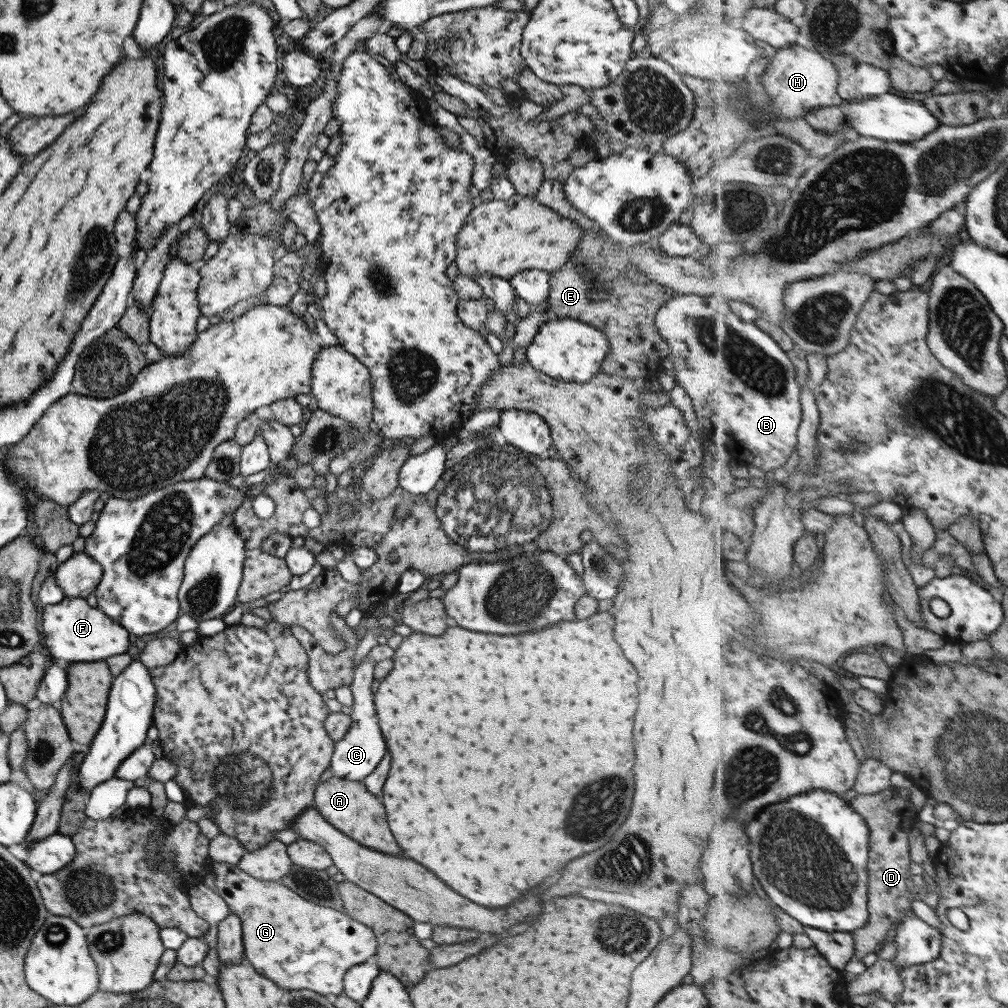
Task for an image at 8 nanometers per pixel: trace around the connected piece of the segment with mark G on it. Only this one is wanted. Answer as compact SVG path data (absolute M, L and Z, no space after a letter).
M212 863L216 892L242 922L246 958L256 972L282 988L311 990L334 999L343 992L346 971L375 955L374 931L346 912L312 904L279 881L258 880L237 865Z

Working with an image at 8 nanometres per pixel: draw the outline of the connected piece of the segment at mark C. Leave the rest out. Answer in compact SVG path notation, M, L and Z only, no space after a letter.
M364 657L360 666L355 669L354 682L349 686L352 695L354 695L354 702L351 705L352 713L349 715L351 720L350 728L348 728L348 732L344 737L339 741L335 741L334 752L329 766L333 776L338 778L363 781L370 772L374 772L374 768L378 766L378 762L386 754L386 744L384 744L384 738L382 738L380 728L378 728L378 718L376 718L373 694L370 689L370 685L374 682L375 664L373 658Z

